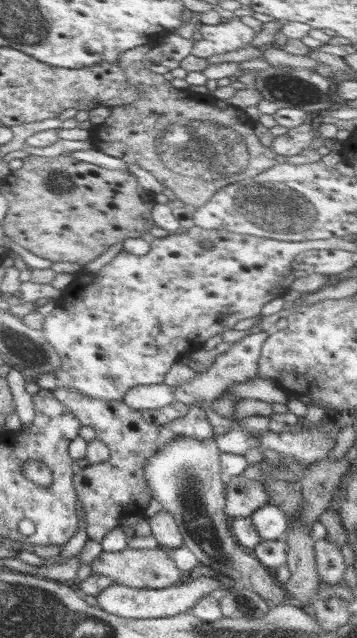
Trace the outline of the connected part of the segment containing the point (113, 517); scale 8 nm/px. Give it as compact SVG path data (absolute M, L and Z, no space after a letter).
M56 388L51 394L59 403L70 410L79 420L80 426L89 426L95 432L95 439L103 442L109 449L109 458L99 464L76 468L73 473L73 486L79 502L85 511L84 523L87 539L99 543L101 538L118 528L121 519L129 516L143 516L150 498L143 464L157 448L169 444L169 440L189 438L209 440L213 430L207 422L205 412L198 406L189 406L183 417L169 420L162 426L146 423L141 411L129 408L122 400L89 398L75 389Z

